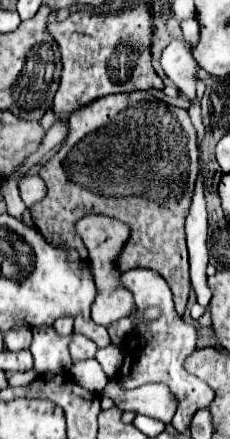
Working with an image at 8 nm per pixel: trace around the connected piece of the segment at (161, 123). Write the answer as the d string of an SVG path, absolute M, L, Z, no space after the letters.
M145 91L101 97L93 101L89 107L85 105L71 115L69 135L65 143L41 167L39 175L47 183L47 195L41 203L37 203L31 209L33 223L49 243L59 243L67 249L75 249L81 259L85 259L85 245L83 241L77 241L75 223L85 213L107 215L127 223L131 227L131 237L117 259L119 271L125 273L135 267L145 267L161 273L173 291L177 313L183 315L187 297L191 293L183 223L189 213L193 187L197 179L197 169L199 169L197 159L199 159L199 151L197 151L195 129L185 109L155 99Z

